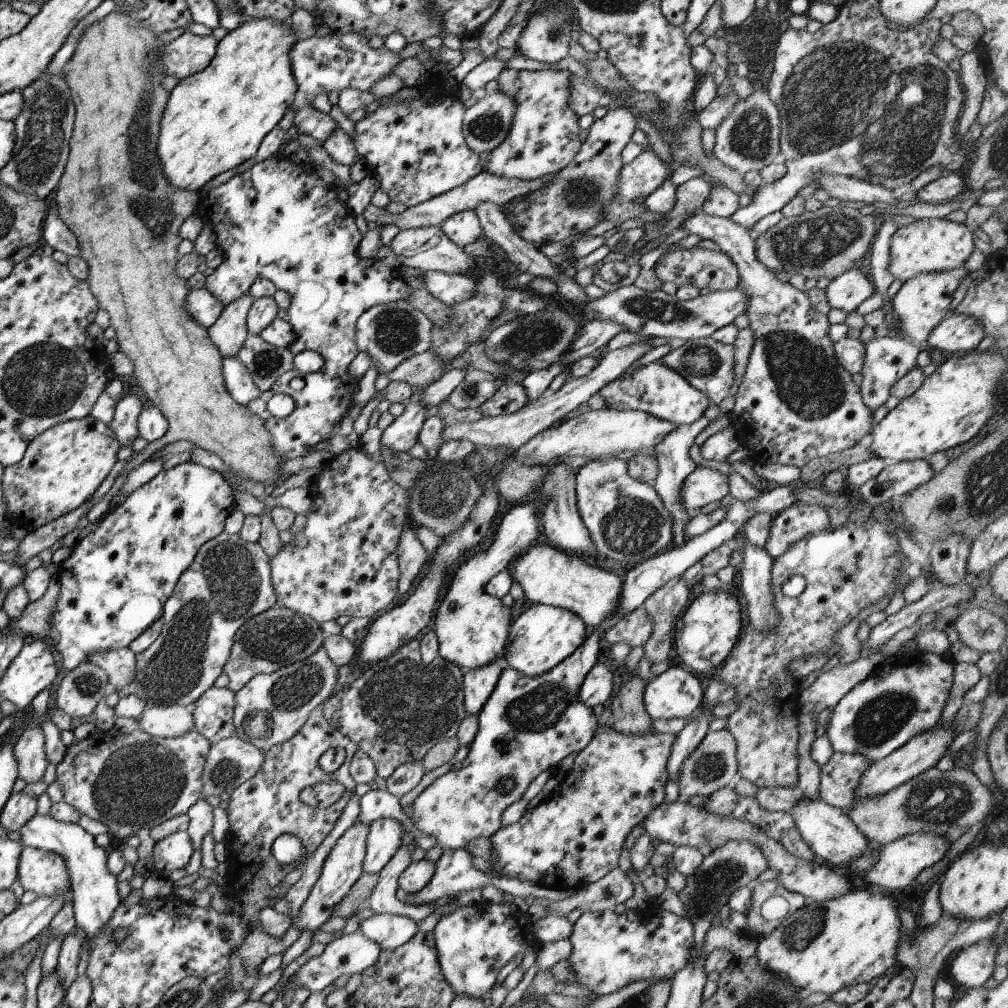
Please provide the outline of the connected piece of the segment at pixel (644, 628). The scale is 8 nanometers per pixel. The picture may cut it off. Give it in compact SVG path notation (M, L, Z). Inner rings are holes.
M643 606L628 612L620 621L617 621L611 628L604 632L607 644L624 642L630 648L643 646L651 632L651 618Z

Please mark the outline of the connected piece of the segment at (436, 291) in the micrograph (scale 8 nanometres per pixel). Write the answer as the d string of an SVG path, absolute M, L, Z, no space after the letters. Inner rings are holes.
M425 271L421 274L423 287L431 296L448 306L465 302L473 292L473 280L468 276Z

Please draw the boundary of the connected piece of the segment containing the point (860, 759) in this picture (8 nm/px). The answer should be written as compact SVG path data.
M833 753L819 771L819 798L845 811L854 800L857 782L869 763L861 754Z

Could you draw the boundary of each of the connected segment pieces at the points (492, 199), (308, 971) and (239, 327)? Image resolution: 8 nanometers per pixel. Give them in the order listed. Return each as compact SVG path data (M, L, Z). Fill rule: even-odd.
M481 171L477 176L470 178L467 182L452 188L443 194L438 194L425 202L407 207L400 214L391 214L381 207L373 205L371 202L364 208L361 213L365 222L376 222L379 225L394 224L399 230L421 228L427 226L439 226L441 222L447 220L449 216L457 214L457 212L465 212L465 210L475 210L477 204L481 202L489 202L489 204L495 204L495 206L502 207L509 200L521 197L527 194L527 192L533 192L533 190L539 190L543 186L547 186L551 182L553 174L547 176L541 176L541 178L535 178L535 180L519 180L516 178L499 178L490 172Z
M356 930L354 933L329 941L319 956L309 959L292 974L293 978L289 982L293 982L295 986L305 988L311 994L317 994L325 987L331 988L333 982L339 976L343 976L343 974L347 974L347 976L357 974L363 972L369 966L373 966L377 962L377 956L379 956L381 951L381 948L375 942L367 940L359 930Z
M248 292L243 294L224 306L217 320L207 328L207 336L221 358L235 357L245 342L248 335L246 316L253 301Z

